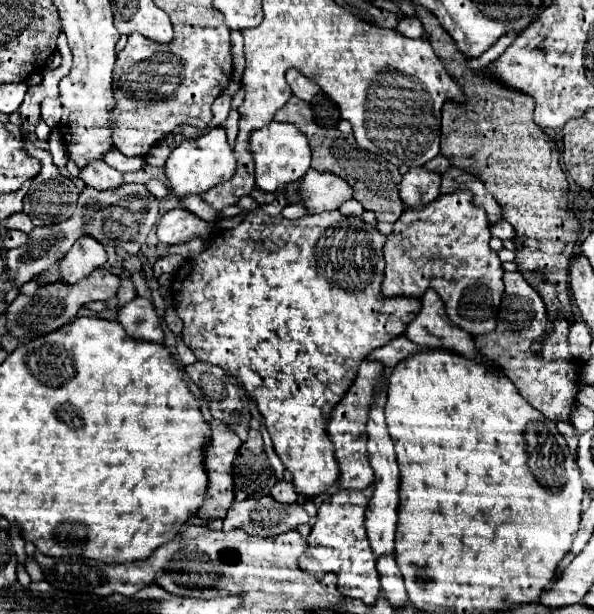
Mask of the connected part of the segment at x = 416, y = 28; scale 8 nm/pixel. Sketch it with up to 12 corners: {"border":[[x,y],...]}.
{"border":[[403,18],[397,26],[407,38],[421,38],[419,18]]}

